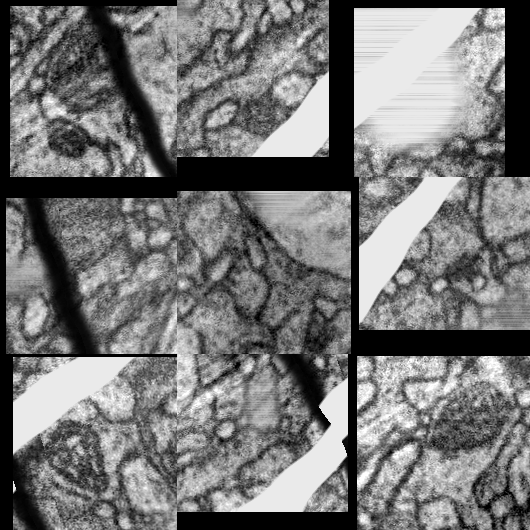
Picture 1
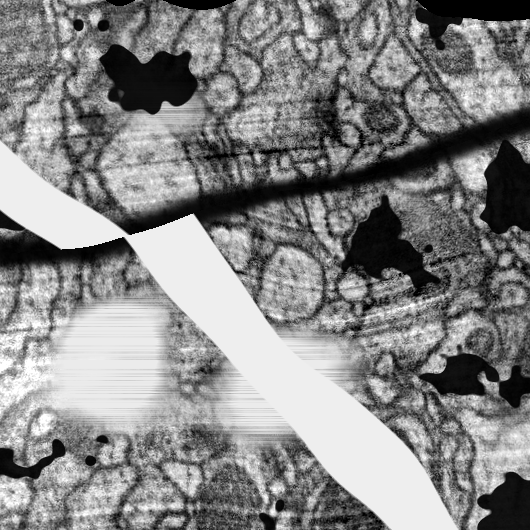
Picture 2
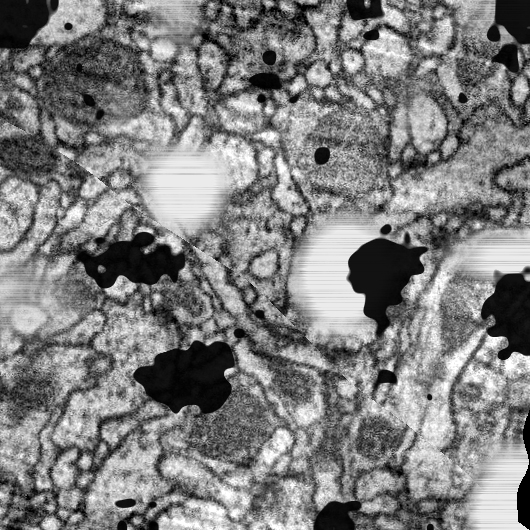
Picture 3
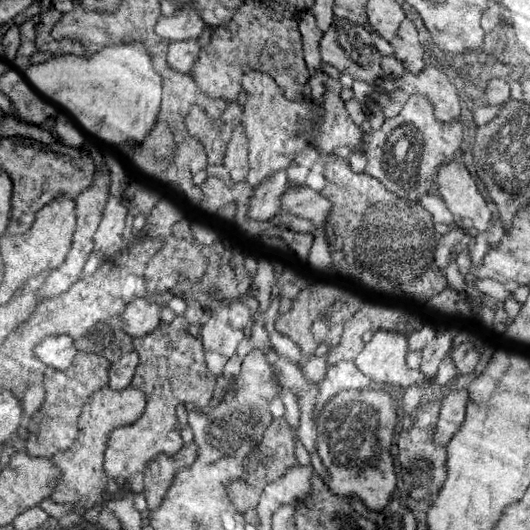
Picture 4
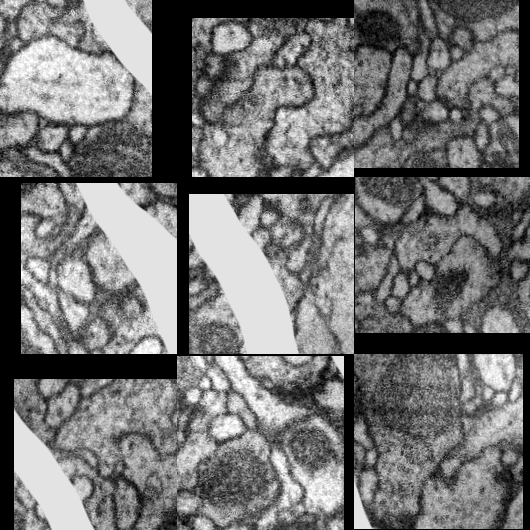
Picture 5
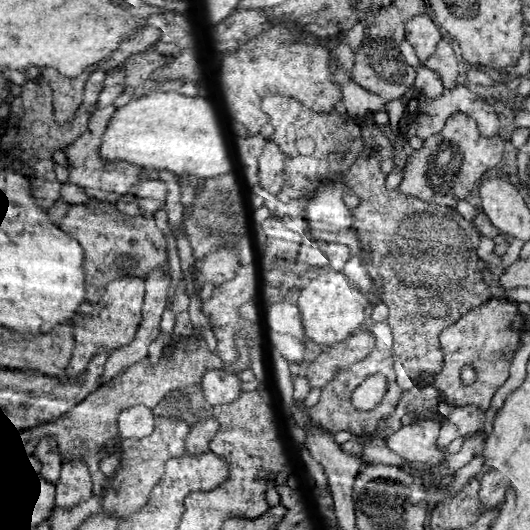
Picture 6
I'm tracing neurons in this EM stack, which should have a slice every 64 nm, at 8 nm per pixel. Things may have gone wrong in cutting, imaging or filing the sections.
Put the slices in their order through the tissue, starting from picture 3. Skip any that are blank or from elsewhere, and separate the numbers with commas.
3, 5, 6, 4, 1, 2

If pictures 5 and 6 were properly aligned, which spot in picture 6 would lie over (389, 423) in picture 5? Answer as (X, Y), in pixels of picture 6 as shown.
(399, 280)

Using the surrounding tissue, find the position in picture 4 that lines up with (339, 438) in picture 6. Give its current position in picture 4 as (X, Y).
(306, 356)

